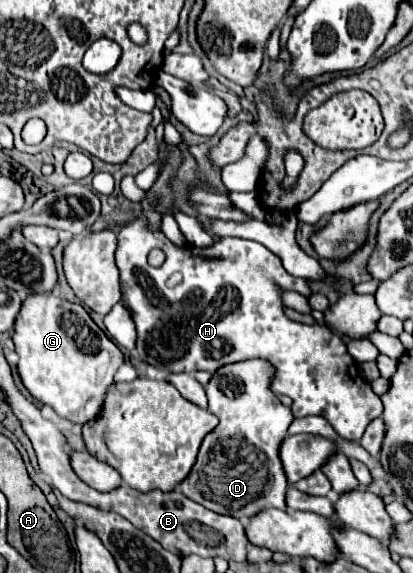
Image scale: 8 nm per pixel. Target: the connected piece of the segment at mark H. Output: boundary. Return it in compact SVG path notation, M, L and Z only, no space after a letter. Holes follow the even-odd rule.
M134 219L118 233L116 265L120 271L122 305L130 311L138 331L136 349L140 357L156 365L156 369L166 369L170 373L190 373L198 369L216 371L226 363L262 357L276 367L272 389L278 395L292 397L294 417L322 415L338 435L360 441L368 423L382 415L382 401L370 389L370 383L360 377L356 361L346 351L346 343L330 335L326 327L304 325L286 315L282 291L300 291L300 295L310 297L312 289L308 279L292 277L284 269L282 259L262 243L234 237L216 239L212 247L204 249L194 245L178 247L162 231L148 231L144 219ZM152 249L162 249L166 253L164 265L152 267L148 263L148 253Z

